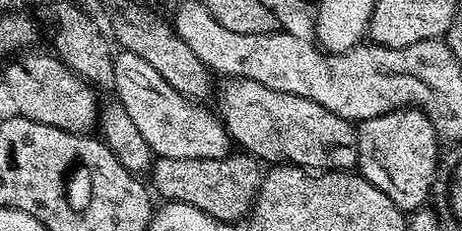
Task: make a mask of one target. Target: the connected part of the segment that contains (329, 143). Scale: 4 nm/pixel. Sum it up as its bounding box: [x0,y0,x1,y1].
[216,77,358,171]

